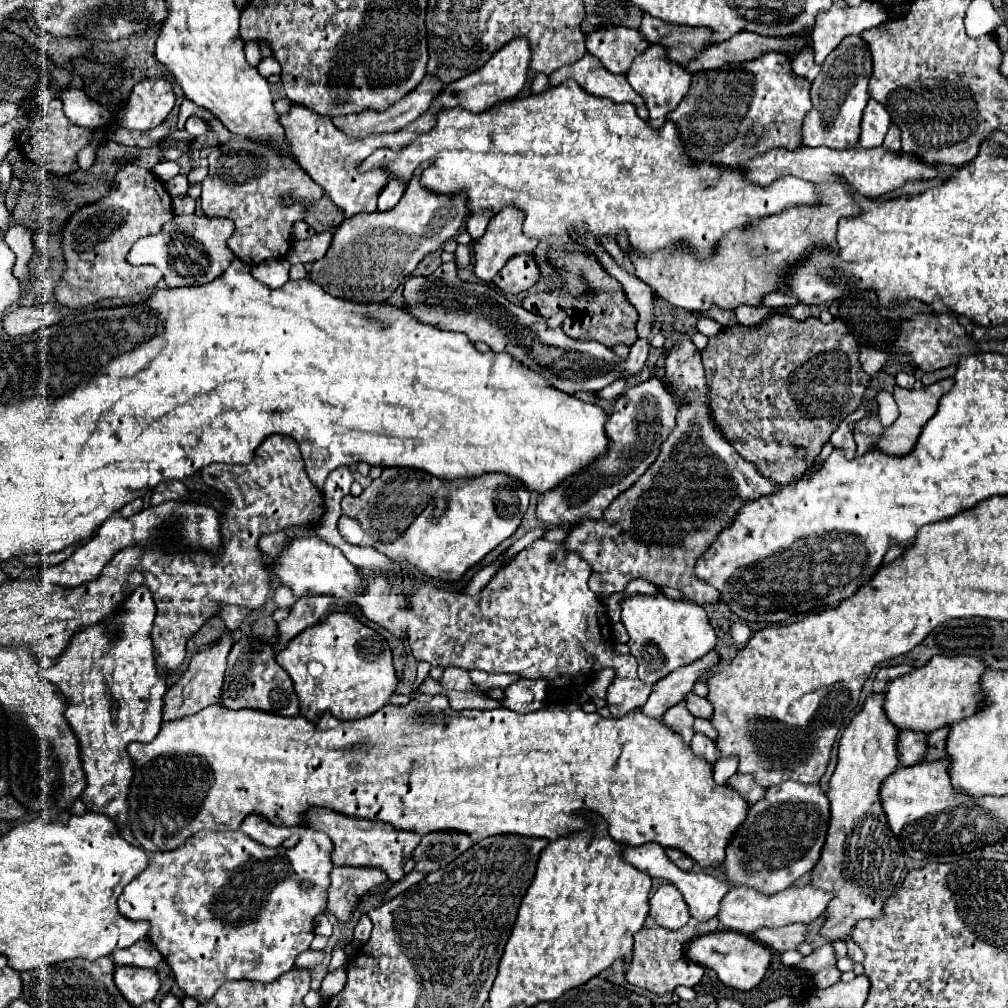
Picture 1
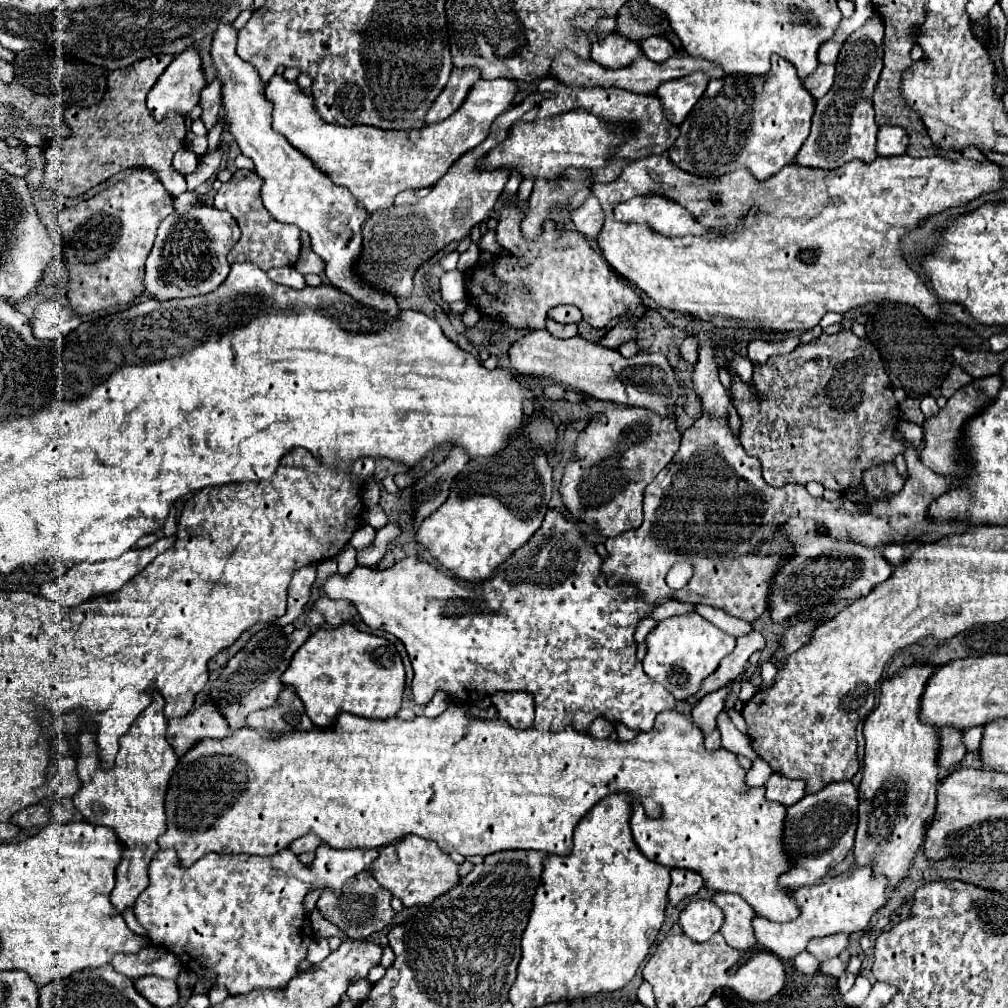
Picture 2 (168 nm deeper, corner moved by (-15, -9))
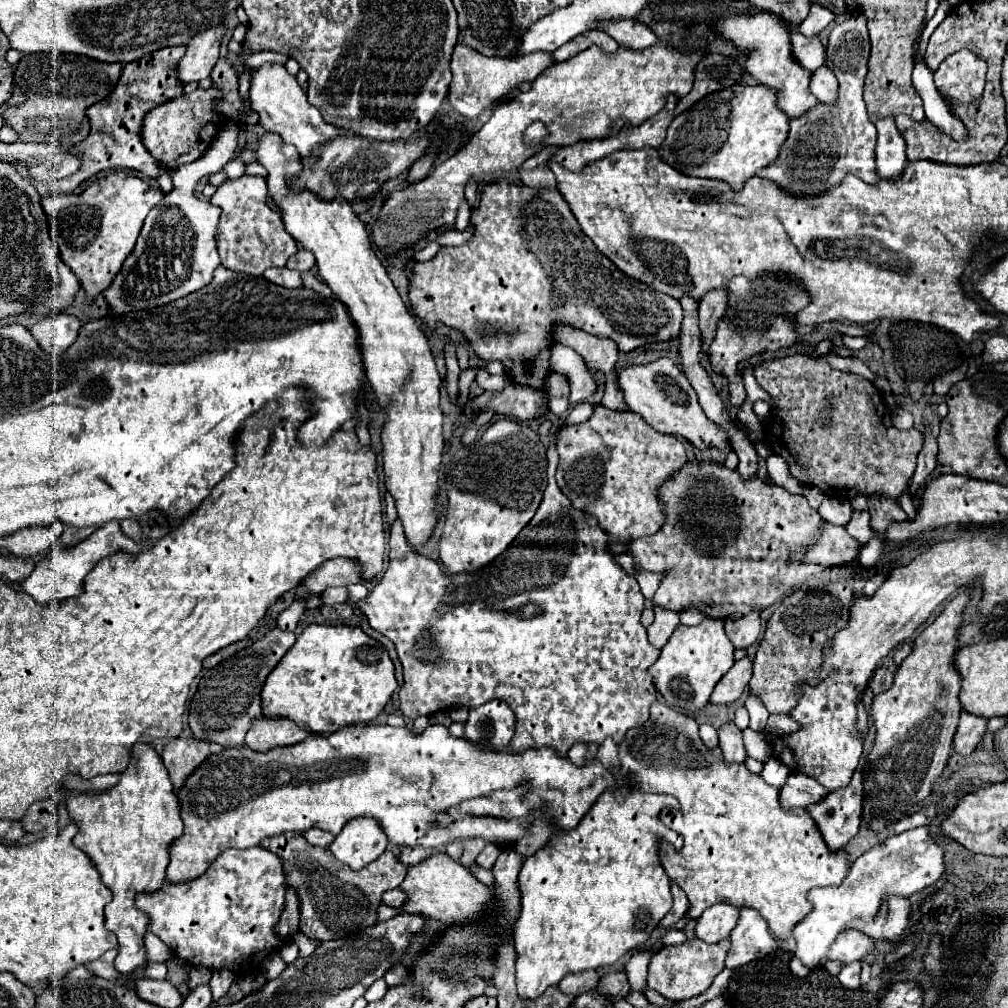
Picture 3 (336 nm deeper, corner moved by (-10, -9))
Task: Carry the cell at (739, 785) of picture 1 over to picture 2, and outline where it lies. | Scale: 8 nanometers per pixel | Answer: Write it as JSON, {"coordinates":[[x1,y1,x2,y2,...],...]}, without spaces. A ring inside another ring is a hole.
{"coordinates":[[772,773,768,779,766,787,766,799,768,801,778,801,786,807,798,803,806,793,804,793,804,781,792,781,780,773]]}

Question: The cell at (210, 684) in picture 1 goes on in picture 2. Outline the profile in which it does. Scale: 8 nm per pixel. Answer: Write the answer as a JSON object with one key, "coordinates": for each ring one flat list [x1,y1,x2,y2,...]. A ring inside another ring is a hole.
{"coordinates":[[208,701,194,709,182,719,172,719,168,723,168,743,174,747,176,755,182,757,196,741,204,739,224,739,232,731,228,729,226,719,220,715,216,705]]}

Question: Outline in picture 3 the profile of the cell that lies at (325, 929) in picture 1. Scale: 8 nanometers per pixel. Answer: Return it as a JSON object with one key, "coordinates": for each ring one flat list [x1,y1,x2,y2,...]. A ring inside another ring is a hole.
{"coordinates":[[297,931,297,933,293,935,293,941,297,943,301,957,305,957,305,955,311,955,311,953,317,949,317,945,319,945,319,941,315,941,315,939,311,939,311,937,303,935,301,931]]}

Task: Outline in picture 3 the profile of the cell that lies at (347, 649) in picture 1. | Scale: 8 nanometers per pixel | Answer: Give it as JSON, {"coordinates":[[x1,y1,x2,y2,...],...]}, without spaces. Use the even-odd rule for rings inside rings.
{"coordinates":[[311,623,297,637,289,653,279,661,263,685,263,715,291,717,303,729,327,735,341,725,371,723,397,689,393,661,387,649,365,635,361,627]]}

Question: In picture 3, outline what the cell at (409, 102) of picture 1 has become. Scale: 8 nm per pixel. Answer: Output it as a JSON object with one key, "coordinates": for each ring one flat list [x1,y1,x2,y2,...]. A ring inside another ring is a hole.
{"coordinates":[[455,45,453,59,451,59,453,81,449,85,447,103,449,107,457,109,457,113,461,113,463,117,475,119,489,103,507,95,511,89,515,89,525,81,533,83,545,69,553,67,555,63,557,61,553,53,529,53,517,59,501,59,501,57,483,57,481,53,475,53,465,45]]}

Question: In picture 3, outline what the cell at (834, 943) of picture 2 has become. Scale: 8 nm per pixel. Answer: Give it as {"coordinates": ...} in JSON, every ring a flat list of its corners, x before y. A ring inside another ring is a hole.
{"coordinates":[[847,929,837,935,827,957,837,959,841,963,853,963,853,961,859,961,863,955,867,955,871,949,873,949,873,943,865,933,857,929]]}

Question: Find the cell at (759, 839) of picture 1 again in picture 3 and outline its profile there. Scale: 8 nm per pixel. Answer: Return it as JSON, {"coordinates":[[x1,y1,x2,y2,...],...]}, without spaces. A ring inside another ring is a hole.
{"coordinates":[[855,771,851,783,843,789,827,793,821,801,807,807,825,843,833,851,841,851,853,839,861,825,863,783,861,773]]}

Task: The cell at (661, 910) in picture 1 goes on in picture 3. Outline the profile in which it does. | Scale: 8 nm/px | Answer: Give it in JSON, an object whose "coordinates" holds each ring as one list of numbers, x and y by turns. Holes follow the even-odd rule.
{"coordinates":[[711,905,703,911,703,915,695,921,695,937,707,943,717,943,721,939,727,939,731,929,735,927,739,913,733,905]]}

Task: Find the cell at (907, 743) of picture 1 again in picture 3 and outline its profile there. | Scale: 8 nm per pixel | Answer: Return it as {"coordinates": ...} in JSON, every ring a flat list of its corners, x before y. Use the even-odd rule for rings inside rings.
{"coordinates":[[961,711,957,733,953,739,953,751,961,757,971,755,975,751,977,743,981,741,981,737,985,735,985,725,987,725,987,721,983,721,981,717,975,717,967,711]]}

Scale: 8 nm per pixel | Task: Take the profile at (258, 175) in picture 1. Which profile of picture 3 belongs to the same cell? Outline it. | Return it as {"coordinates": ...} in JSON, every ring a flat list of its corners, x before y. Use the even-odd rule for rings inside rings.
{"coordinates":[[243,175,239,179,227,179,217,187,211,203,223,209,217,241,223,267,259,277,267,267,285,267,287,259,297,253,295,239,283,229,279,215,267,205,267,185,263,177]]}

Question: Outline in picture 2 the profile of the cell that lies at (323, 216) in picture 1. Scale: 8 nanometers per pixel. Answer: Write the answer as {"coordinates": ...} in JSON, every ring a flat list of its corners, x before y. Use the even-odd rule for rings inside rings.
{"coordinates":[[232,25,218,27,212,43,212,59,216,65,216,77,222,81,222,105,228,121,226,127,234,135,242,155,254,161,256,173,264,181,264,207,276,221,292,223,310,235,312,251,324,261,326,277,334,287,352,295,358,303,370,309,396,317,396,313,400,313,396,297,376,293,372,285,360,281,360,275,354,269,356,257,360,257,362,225,370,213,356,205,356,199,348,193,348,189,332,183,330,177,316,169,308,157,288,143,286,137,272,129,272,105,264,97,256,69,236,55,236,31]]}

